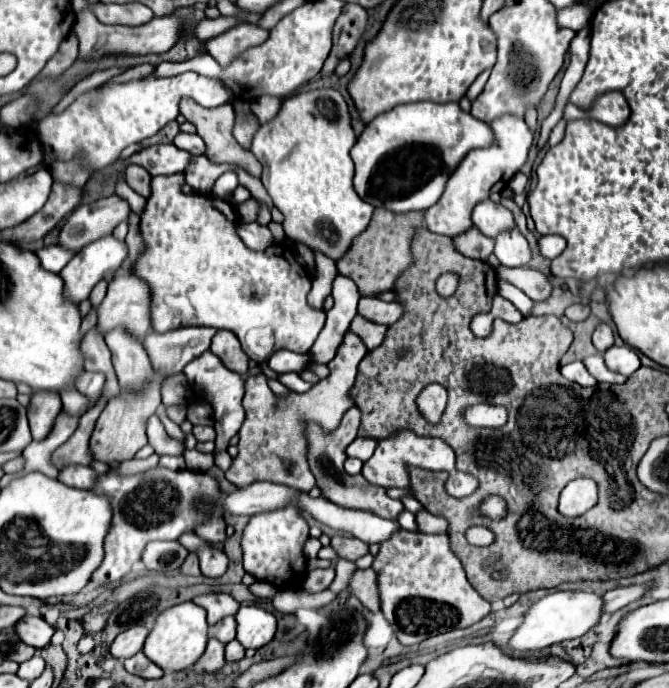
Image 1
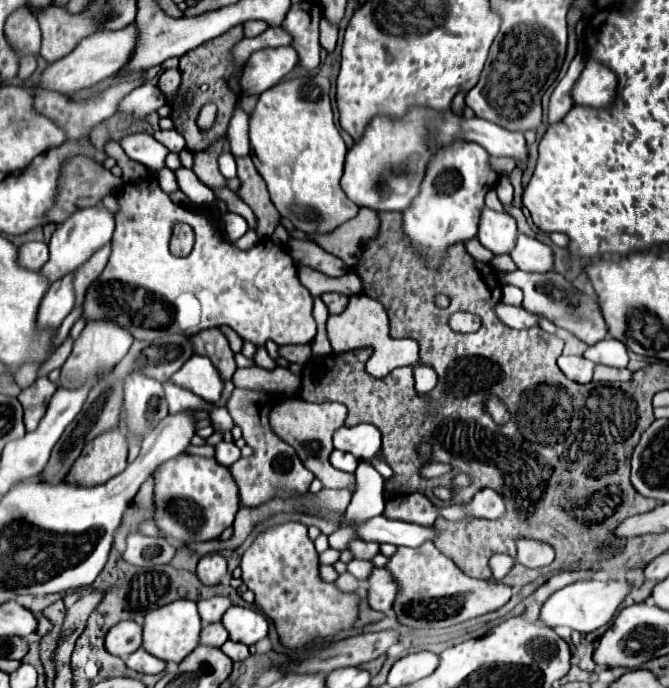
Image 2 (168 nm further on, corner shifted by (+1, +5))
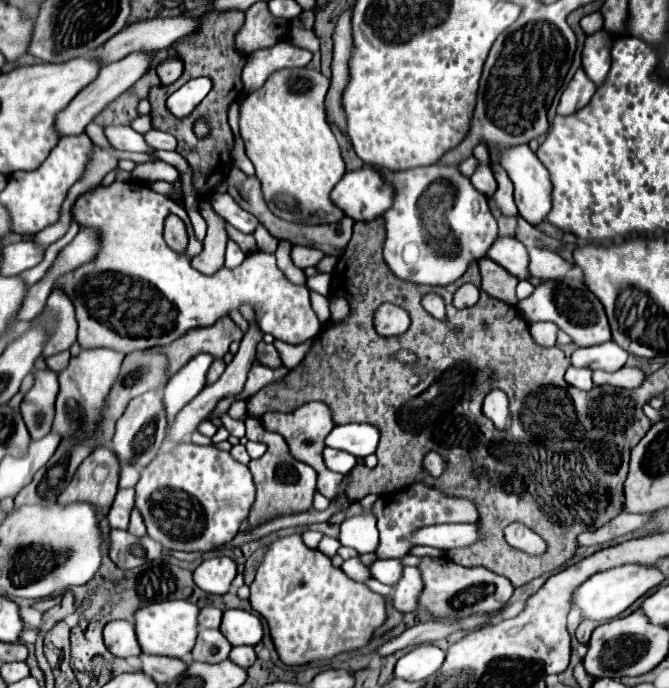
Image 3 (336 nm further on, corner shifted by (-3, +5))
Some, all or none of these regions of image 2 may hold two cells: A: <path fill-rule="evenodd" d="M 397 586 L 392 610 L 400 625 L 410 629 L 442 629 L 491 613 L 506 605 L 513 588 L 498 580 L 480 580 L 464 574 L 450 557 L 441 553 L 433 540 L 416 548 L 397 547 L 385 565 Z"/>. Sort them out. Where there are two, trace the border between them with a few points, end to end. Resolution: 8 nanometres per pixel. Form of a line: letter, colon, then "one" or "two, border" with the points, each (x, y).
A: one

